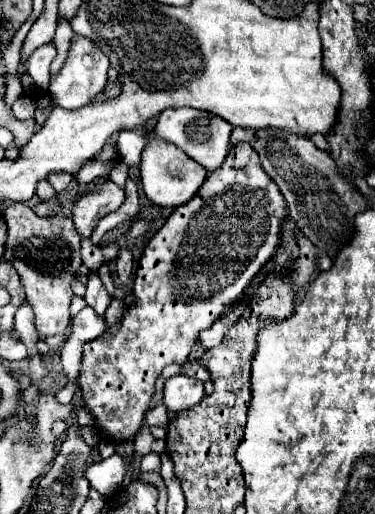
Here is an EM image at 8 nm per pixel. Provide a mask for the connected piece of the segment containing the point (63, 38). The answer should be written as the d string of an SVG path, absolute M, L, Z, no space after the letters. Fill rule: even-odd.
M60 20L58 22L58 30L56 30L56 36L54 36L54 46L58 50L54 62L50 64L50 76L54 76L66 62L66 56L68 56L68 50L70 50L70 42L74 38L74 30L70 28L70 24L66 20Z

